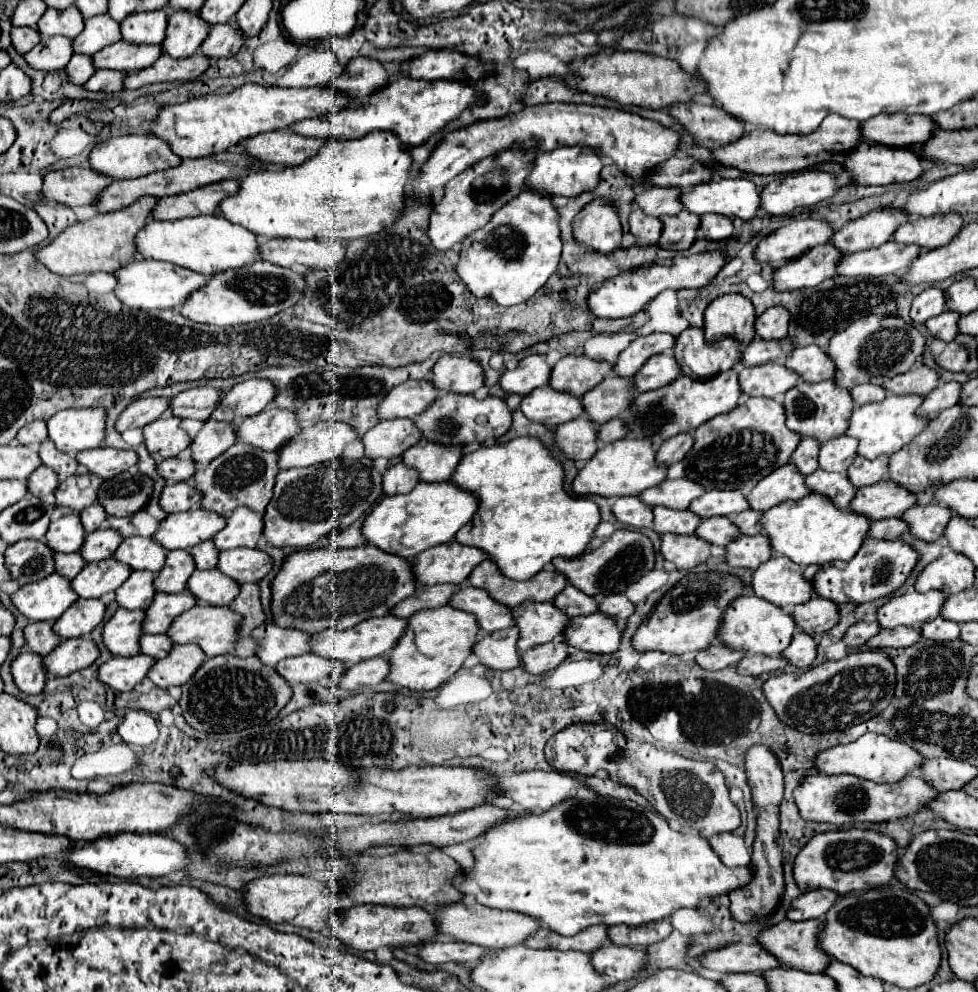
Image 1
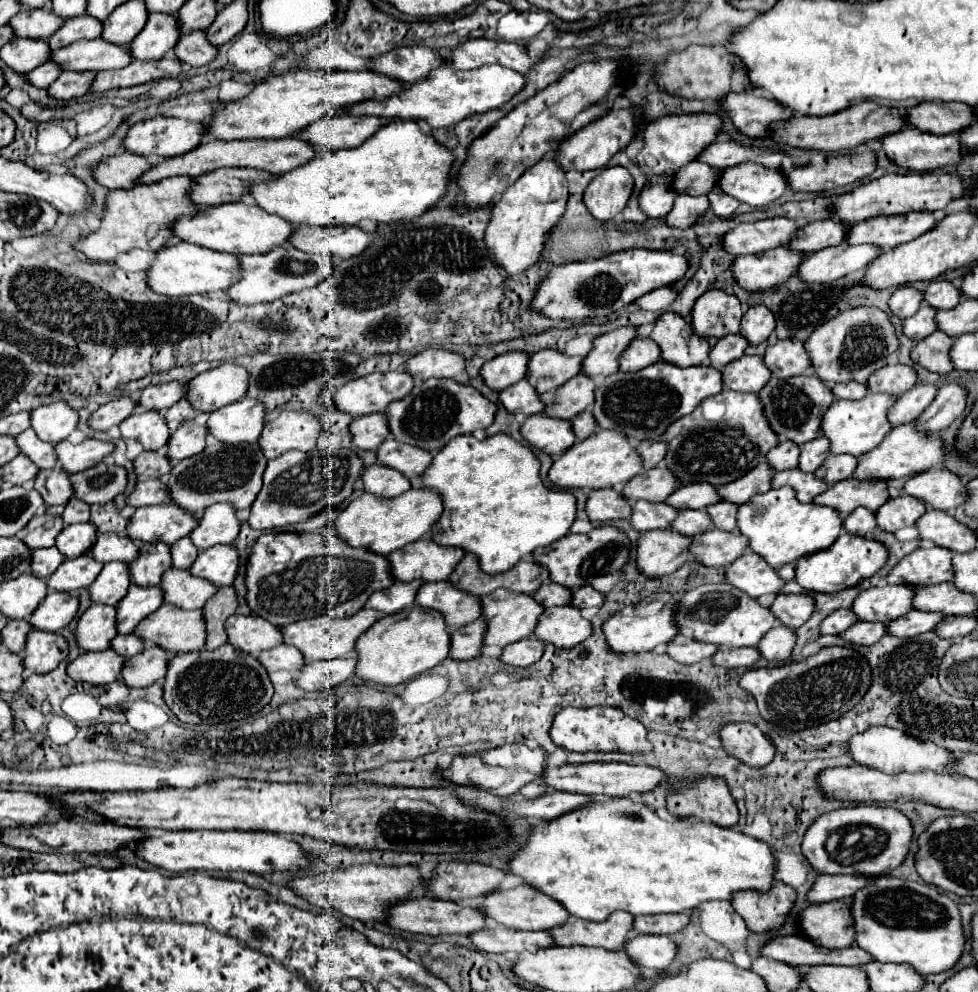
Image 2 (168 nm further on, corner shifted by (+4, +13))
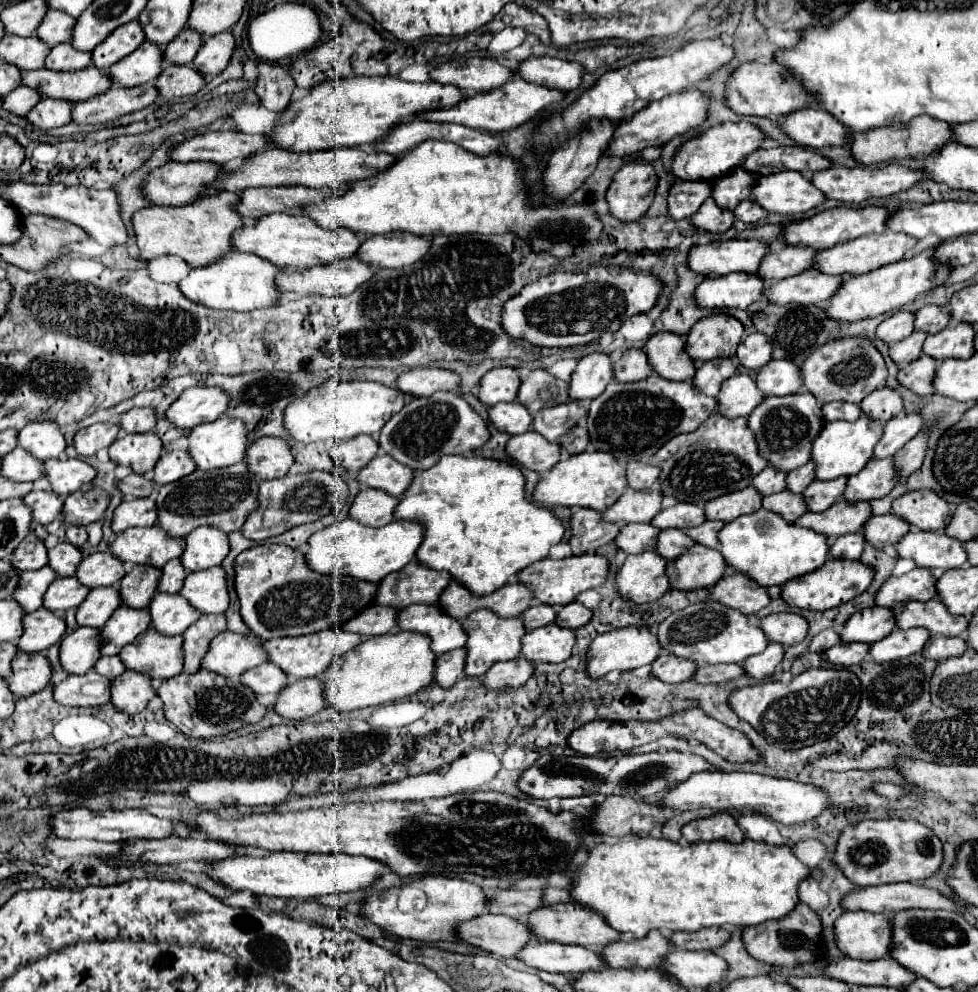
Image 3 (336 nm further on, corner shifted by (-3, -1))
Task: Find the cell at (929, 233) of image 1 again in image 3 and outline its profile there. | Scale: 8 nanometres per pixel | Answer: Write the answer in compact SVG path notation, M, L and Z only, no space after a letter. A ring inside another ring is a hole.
M885 231L883 235L865 235L841 245L835 245L827 251L819 251L817 267L829 275L843 275L843 273L867 273L877 267L883 267L887 263L901 261L909 255L913 255L913 249L917 245L917 239L911 235L895 233L895 231Z

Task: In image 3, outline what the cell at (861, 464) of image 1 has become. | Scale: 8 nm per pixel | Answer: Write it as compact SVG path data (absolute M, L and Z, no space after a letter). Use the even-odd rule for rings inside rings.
M847 477L833 479L833 481L815 479L803 493L807 499L807 507L811 511L823 511L823 509L831 507L837 499L843 497L845 487L847 487Z

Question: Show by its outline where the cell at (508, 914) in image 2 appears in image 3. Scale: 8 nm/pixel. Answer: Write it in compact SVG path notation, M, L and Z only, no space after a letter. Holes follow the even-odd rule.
M557 903L557 905L539 907L529 913L527 925L529 925L531 935L539 941L581 945L581 947L587 947L593 951L599 951L599 947L619 939L619 933L611 931L611 927L607 927L607 923L603 923L603 919L599 919L599 915L591 915L591 911L583 911L583 907L579 907L577 903Z

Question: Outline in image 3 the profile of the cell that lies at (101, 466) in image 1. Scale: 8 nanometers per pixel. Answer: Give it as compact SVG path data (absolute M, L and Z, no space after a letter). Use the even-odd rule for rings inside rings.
M49 459L45 461L45 475L51 481L53 491L67 497L83 485L89 485L95 479L97 469L81 459Z

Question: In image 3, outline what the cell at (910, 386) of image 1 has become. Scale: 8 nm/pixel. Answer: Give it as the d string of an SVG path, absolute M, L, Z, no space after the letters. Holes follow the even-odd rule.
M881 387L861 401L861 409L871 419L879 417L879 421L889 421L903 411L903 397L897 389Z

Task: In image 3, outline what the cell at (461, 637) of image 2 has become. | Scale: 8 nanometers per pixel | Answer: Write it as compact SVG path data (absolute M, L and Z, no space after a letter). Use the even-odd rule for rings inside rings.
M465 647L439 655L437 657L437 669L435 669L435 681L443 689L451 687L459 679L459 675L463 673L465 659L467 659L467 649Z

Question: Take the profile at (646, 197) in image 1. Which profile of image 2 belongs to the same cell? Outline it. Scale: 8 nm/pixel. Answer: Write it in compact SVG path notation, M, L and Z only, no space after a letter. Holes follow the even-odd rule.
M692 161L684 169L676 173L674 189L678 193L688 193L688 195L708 195L716 187L716 177L720 175L722 169L704 165L700 161Z

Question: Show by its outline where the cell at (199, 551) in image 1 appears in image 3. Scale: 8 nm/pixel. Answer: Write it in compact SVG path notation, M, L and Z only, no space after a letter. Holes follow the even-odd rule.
M171 559L163 569L163 577L159 583L159 591L167 593L179 593L183 587L183 579L189 575L189 571L181 565L179 559Z

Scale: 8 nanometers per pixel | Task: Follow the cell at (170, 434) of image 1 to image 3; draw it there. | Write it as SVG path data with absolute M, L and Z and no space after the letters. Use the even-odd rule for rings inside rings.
M133 433L117 439L109 447L109 457L119 465L131 465L135 473L149 473L159 461L163 441L153 433Z

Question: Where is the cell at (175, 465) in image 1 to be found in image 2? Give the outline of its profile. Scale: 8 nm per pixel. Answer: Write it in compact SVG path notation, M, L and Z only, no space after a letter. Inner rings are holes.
M142 451L136 459L134 459L134 471L138 477L142 479L150 479L150 477L158 477L164 479L168 475L168 471L172 469L170 461L166 455L162 455L160 451Z

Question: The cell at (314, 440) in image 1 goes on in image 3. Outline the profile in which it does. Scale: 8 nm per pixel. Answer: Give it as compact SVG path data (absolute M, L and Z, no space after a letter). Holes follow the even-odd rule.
M261 437L247 449L247 463L261 479L285 477L295 457L289 443L281 437Z

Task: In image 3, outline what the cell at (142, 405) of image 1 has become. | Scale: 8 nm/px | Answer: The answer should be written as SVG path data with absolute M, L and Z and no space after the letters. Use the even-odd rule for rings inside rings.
M95 423L87 429L77 431L75 435L75 449L81 457L89 457L95 455L99 449L109 447L119 433L119 425L117 423Z

